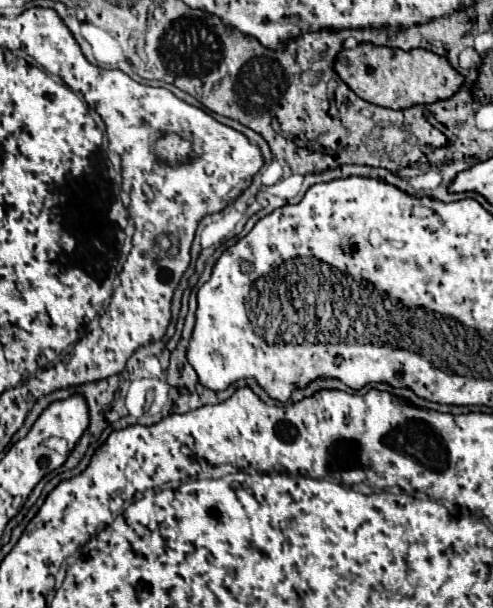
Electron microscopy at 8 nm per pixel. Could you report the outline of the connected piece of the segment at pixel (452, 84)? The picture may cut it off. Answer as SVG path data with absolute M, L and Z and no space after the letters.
M358 44L352 50L342 50L336 58L334 70L340 78L366 102L404 110L416 104L434 104L438 100L452 98L464 84L464 76L450 66L444 56L430 50L398 50L398 48L378 48L372 44Z

